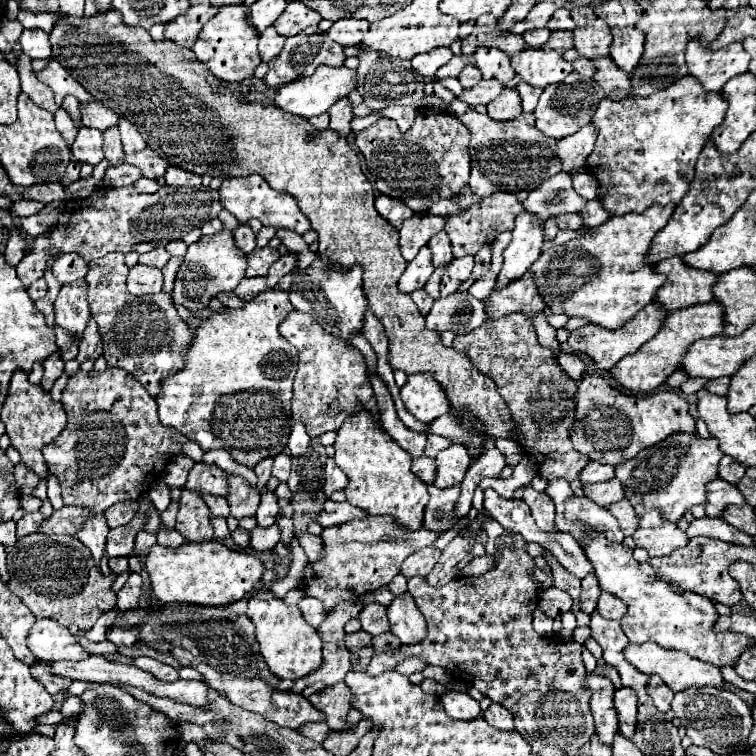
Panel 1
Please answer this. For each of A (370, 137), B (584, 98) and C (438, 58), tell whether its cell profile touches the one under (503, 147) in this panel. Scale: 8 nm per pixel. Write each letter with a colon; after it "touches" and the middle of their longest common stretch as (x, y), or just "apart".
A: touches (468, 150)
B: touches (540, 130)
C: apart

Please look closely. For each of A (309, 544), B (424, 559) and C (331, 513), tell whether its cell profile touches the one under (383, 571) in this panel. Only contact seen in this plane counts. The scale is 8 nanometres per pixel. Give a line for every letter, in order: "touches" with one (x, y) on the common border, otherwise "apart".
A: touches (322, 550)
B: touches (411, 554)
C: touches (346, 522)

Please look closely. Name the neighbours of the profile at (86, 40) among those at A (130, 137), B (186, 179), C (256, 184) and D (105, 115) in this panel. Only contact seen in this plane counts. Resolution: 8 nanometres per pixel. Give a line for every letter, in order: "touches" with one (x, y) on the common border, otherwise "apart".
A: touches (137, 128)
B: touches (185, 169)
C: touches (275, 190)
D: touches (108, 107)

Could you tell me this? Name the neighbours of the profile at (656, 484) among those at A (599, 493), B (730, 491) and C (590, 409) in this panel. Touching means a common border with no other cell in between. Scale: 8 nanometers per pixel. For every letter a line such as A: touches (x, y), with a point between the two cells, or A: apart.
A: touches (622, 486)
B: touches (705, 490)
C: touches (654, 444)

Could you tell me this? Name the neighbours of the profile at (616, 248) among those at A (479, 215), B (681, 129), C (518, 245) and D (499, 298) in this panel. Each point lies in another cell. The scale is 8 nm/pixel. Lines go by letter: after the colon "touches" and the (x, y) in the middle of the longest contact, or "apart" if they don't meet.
A: apart
B: touches (646, 208)
C: touches (535, 260)
D: touches (537, 287)

